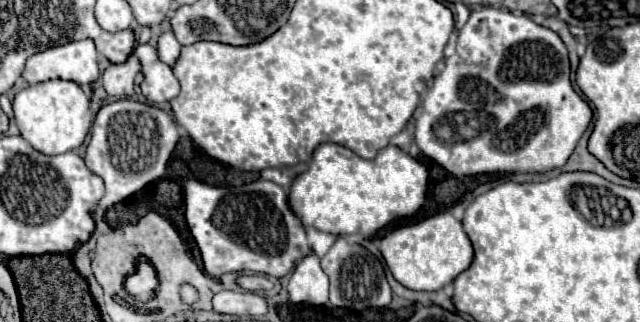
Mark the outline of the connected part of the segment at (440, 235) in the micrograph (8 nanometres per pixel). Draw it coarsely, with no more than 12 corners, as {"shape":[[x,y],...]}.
{"shape":[[444,211],[398,227],[380,251],[398,283],[438,291],[474,249]]}

